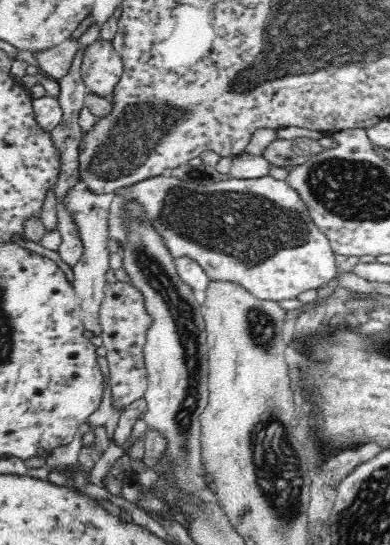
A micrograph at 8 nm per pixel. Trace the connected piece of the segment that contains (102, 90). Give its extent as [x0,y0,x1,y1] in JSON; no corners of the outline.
[81,37,124,97]

